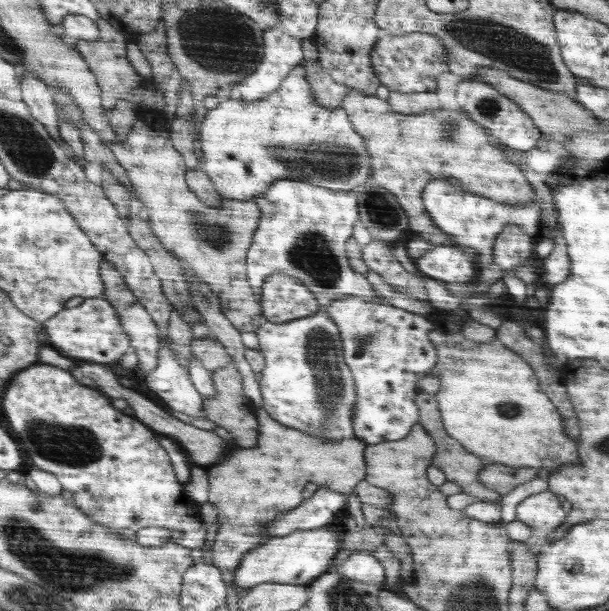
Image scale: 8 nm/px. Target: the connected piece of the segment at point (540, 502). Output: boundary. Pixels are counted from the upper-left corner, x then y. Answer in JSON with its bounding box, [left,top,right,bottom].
[516,490,566,537]

